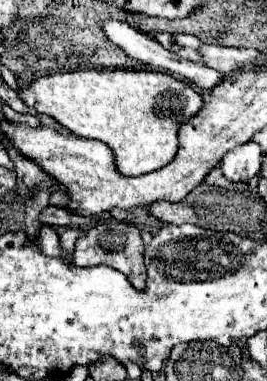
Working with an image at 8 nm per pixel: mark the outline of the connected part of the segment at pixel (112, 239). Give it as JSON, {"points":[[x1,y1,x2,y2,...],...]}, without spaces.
{"points":[[120,224,116,228,110,228,110,226,90,228,84,236,78,238,72,258,74,258,76,266,106,264,110,268,116,268,132,282,134,288,138,288,138,290,146,288,146,268,144,268,144,262,142,262,142,258,144,258,144,244,142,244,142,238,140,238,140,230,136,226]]}

